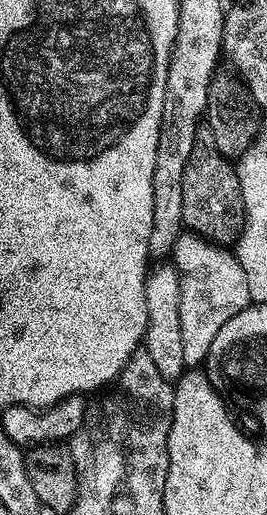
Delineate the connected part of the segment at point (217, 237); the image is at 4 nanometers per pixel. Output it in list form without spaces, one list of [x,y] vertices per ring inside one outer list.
[[[200,128],[195,134],[189,163],[185,163],[185,175],[181,175],[181,203],[184,226],[207,241],[231,243],[243,230],[243,200],[238,172],[236,166],[217,151],[217,139],[213,139],[213,131],[209,128]]]

